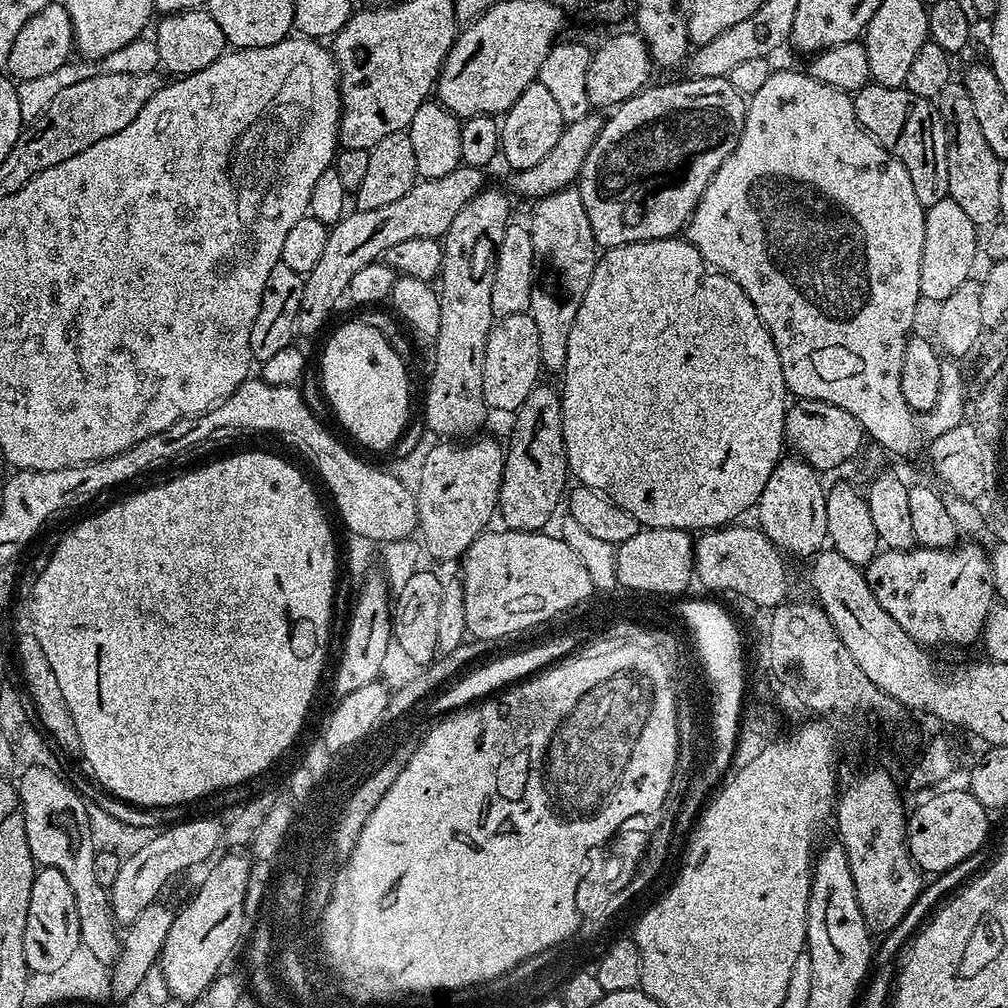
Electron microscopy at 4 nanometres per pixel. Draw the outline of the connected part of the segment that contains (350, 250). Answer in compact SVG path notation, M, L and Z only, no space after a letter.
M455 168L450 174L442 174L442 178L433 180L417 179L398 202L390 202L390 206L381 206L379 210L352 210L343 220L331 225L326 247L318 258L314 270L304 276L302 286L302 306L298 306L296 332L299 335L312 336L324 328L324 323L332 316L336 303L345 299L350 278L362 266L375 264L384 255L384 251L398 242L406 242L409 238L442 238L446 230L450 230L450 222L454 222L454 214L466 206L486 187L485 173L478 168Z

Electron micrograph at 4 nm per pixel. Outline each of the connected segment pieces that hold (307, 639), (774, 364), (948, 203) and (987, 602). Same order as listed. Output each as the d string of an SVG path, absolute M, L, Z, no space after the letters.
M240 452L237 456L224 456L213 464L204 464L193 472L184 472L165 484L156 484L145 492L136 492L117 504L101 510L97 516L81 522L77 528L72 528L51 549L46 566L38 574L32 587L30 603L32 603L32 625L30 631L36 636L36 641L42 646L54 675L58 678L59 689L62 690L66 704L73 715L74 725L78 728L81 738L82 760L92 767L96 780L108 792L113 792L120 800L129 800L132 804L145 804L148 808L164 808L167 804L188 804L191 800L203 801L205 798L223 793L225 789L236 784L246 784L255 781L292 743L296 735L304 728L304 719L308 716L308 707L316 696L316 687L320 684L320 675L324 672L324 655L328 652L328 627L332 624L332 595L336 592L336 540L332 537L332 528L328 525L328 516L320 505L320 496L312 489L312 484L291 464L272 452Z
M684 238L623 244L607 249L597 259L590 286L586 286L586 294L582 298L582 306L578 306L578 318L574 318L574 327L570 329L570 346L566 346L566 366L562 379L564 388L560 392L560 417L569 473L575 479L577 476L580 479L577 481L583 487L606 494L614 503L622 506L622 510L634 514L636 521L645 528L673 528L699 534L739 521L747 508L755 509L762 490L766 490L766 482L770 482L770 474L782 459L783 448L786 448L784 399L789 399L790 393L784 385L782 362L768 326L762 322L742 286L738 286L738 282L724 272L713 270L702 254L698 254L695 246Z
M951 198L934 202L924 213L926 238L922 242L922 270L920 271L920 295L925 301L941 302L972 275L976 264L976 232L978 225Z
M962 544L960 552L955 547L919 546L907 552L881 550L866 566L882 610L919 644L976 644L981 639L983 622L994 603L992 562L978 545Z

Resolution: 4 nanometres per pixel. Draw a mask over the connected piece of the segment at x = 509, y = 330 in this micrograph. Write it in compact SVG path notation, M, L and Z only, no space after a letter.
M527 312L501 316L495 321L486 338L486 358L482 366L482 390L484 391L484 402L489 409L500 412L515 413L516 409L526 402L526 398L537 387L536 380L542 376L542 365L540 363L540 351L538 350L538 326L534 326L534 318Z

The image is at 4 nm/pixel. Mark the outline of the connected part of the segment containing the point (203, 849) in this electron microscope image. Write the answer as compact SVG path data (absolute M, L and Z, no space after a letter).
M184 820L165 832L157 831L151 843L147 843L138 854L121 863L118 878L114 880L114 886L110 890L112 914L115 919L124 926L132 924L134 918L138 918L138 914L142 914L146 906L161 899L160 891L179 872L184 872L195 864L207 865L217 855L216 847L224 840L224 830L225 825L221 821L219 824L216 820Z

